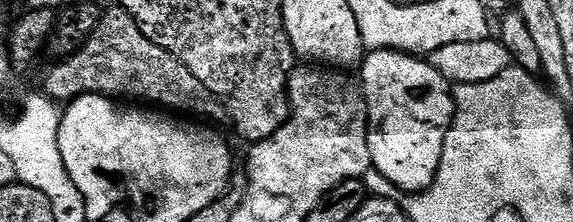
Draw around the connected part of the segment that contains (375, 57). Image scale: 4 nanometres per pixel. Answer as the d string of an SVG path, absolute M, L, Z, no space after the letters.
M389 49L368 51L362 72L371 166L385 174L400 193L424 192L435 183L445 134L451 129L451 119L457 111L452 85L426 59Z

